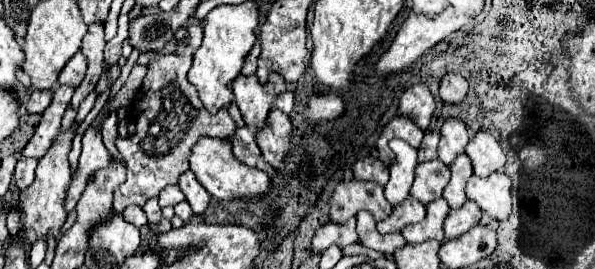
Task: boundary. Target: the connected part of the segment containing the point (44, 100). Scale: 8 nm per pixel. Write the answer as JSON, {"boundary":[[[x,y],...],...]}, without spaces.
{"boundary":[[[33,91],[29,101],[27,101],[27,111],[29,113],[43,113],[53,99],[53,91]]]}

